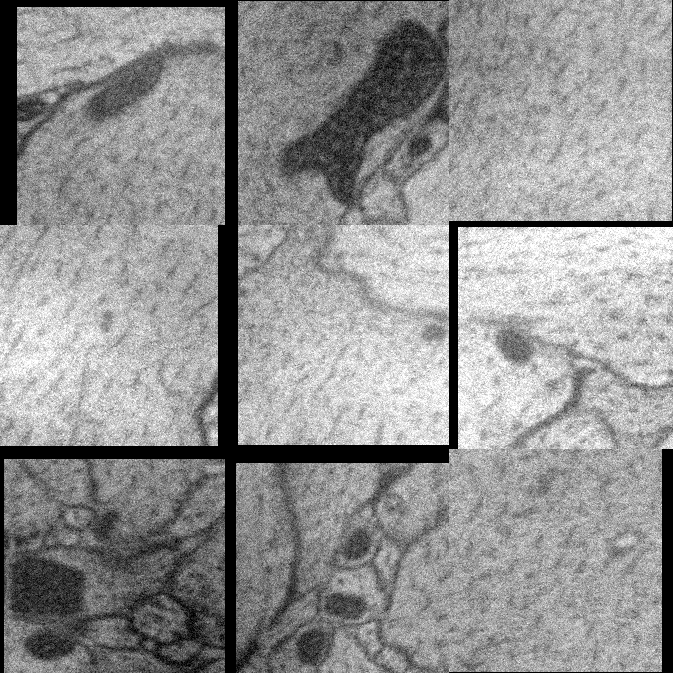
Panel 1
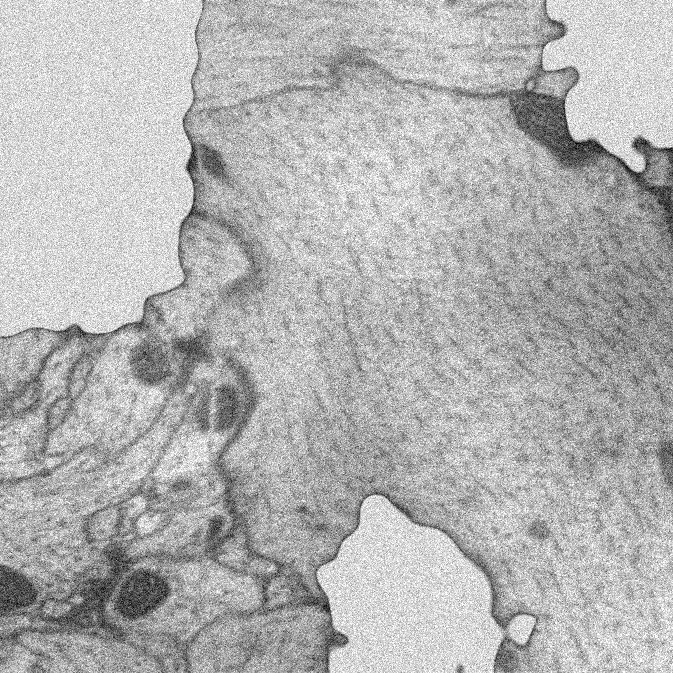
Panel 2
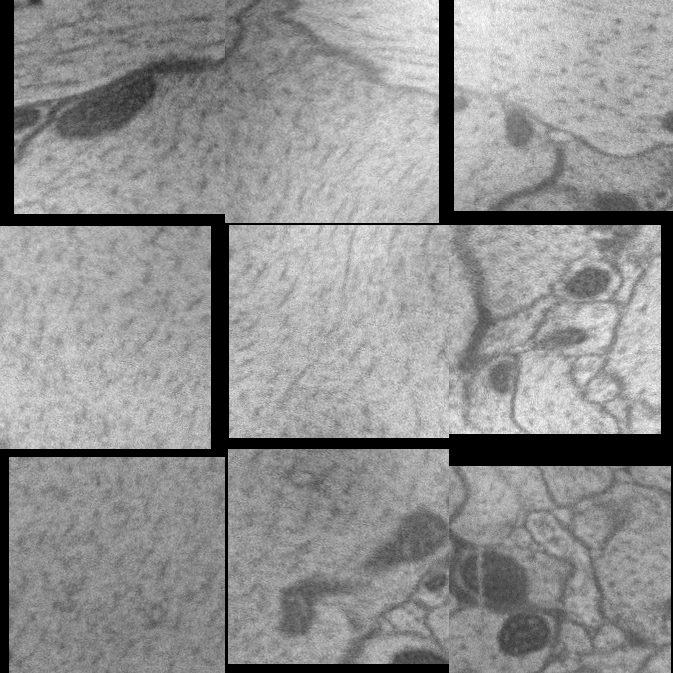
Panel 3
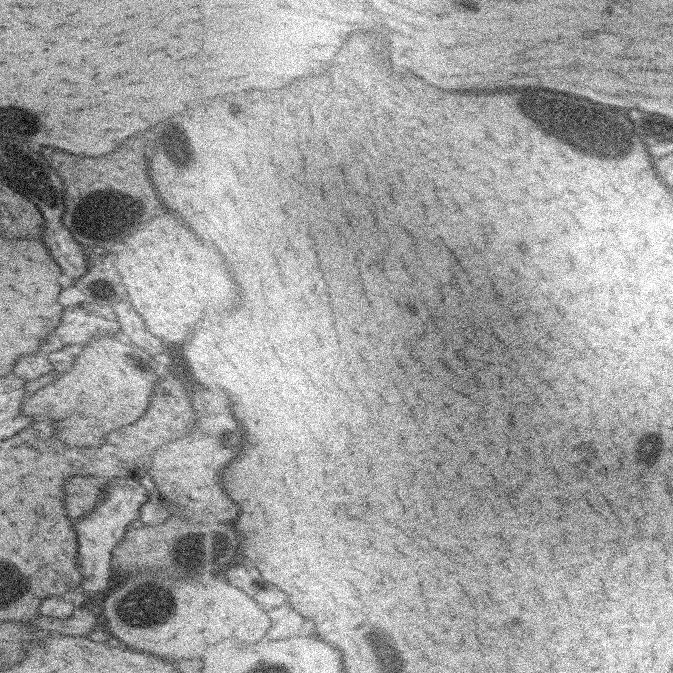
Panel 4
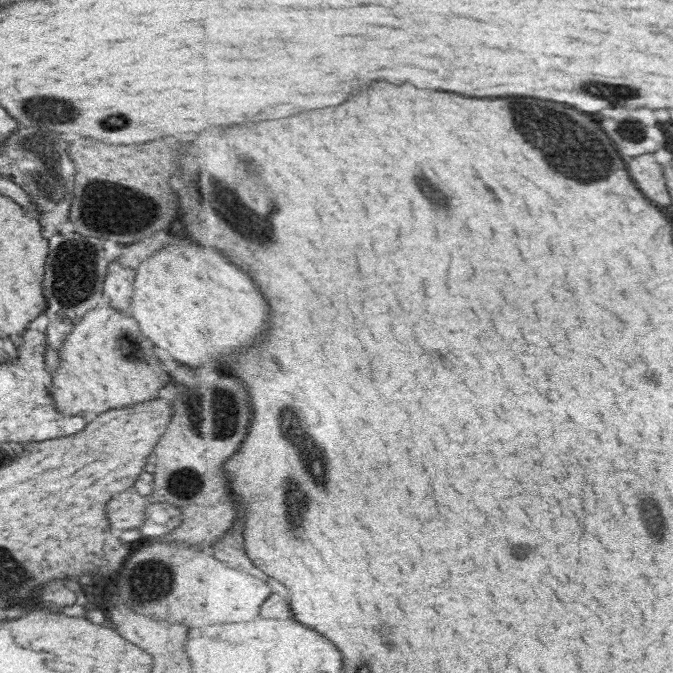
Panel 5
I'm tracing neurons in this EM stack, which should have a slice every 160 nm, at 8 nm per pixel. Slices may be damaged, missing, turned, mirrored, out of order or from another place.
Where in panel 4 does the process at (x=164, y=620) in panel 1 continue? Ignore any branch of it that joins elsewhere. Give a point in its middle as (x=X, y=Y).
(x=96, y=534)

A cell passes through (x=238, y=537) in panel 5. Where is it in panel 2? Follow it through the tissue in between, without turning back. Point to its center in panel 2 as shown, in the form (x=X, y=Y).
(x=232, y=549)

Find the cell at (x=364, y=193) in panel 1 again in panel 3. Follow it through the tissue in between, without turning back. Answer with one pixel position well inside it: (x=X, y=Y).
(x=409, y=618)

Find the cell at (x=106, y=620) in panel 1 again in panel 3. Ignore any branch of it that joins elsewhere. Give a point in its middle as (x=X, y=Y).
(x=575, y=638)

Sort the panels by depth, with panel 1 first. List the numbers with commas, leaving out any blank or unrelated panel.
1, 3, 4, 2, 5

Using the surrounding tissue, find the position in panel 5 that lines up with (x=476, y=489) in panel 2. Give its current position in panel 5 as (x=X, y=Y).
(x=469, y=515)

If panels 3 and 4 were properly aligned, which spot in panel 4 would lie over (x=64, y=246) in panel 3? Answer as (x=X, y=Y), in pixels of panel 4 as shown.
(x=582, y=253)

